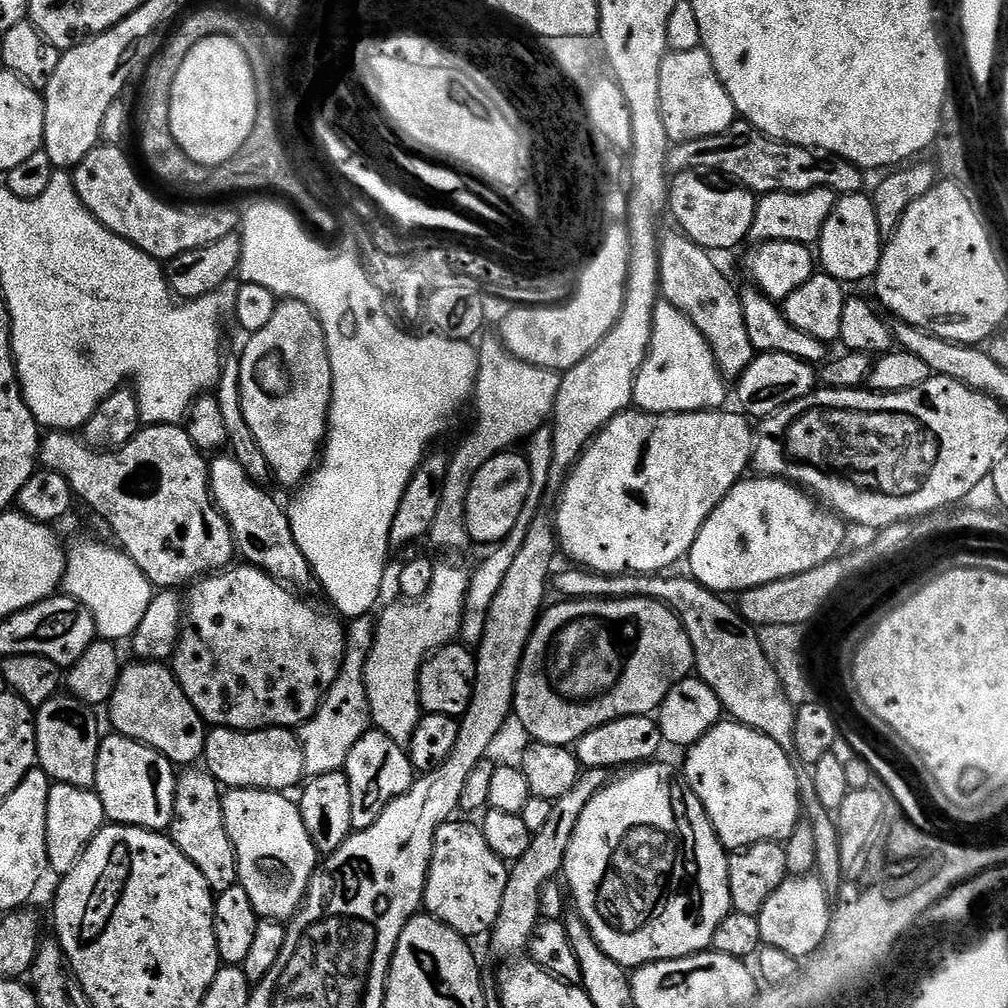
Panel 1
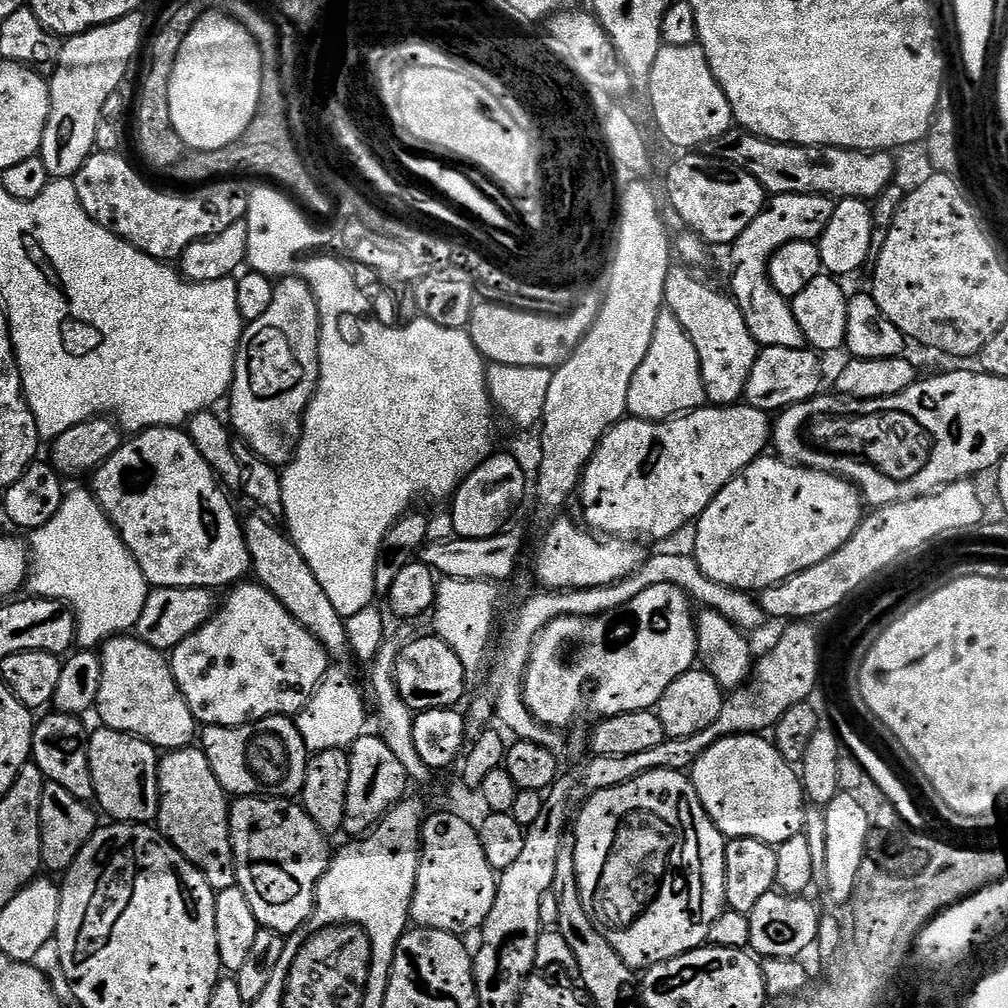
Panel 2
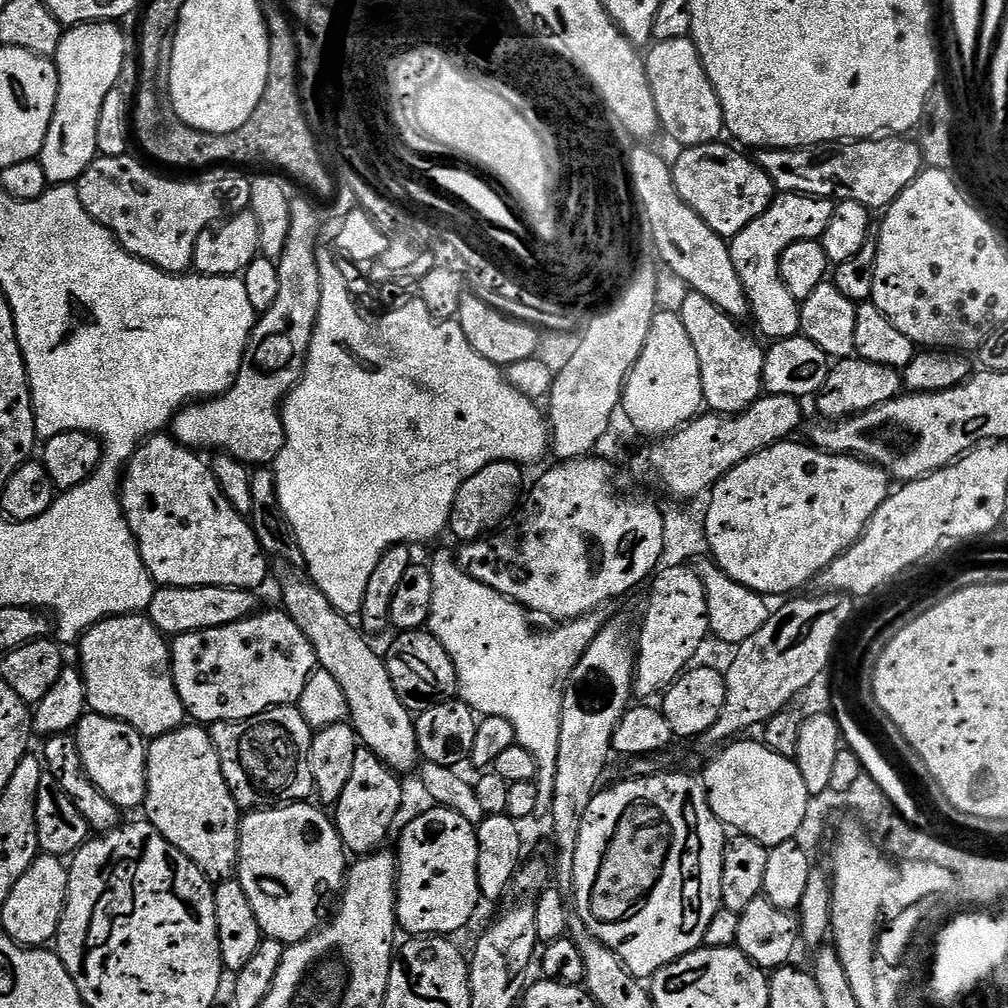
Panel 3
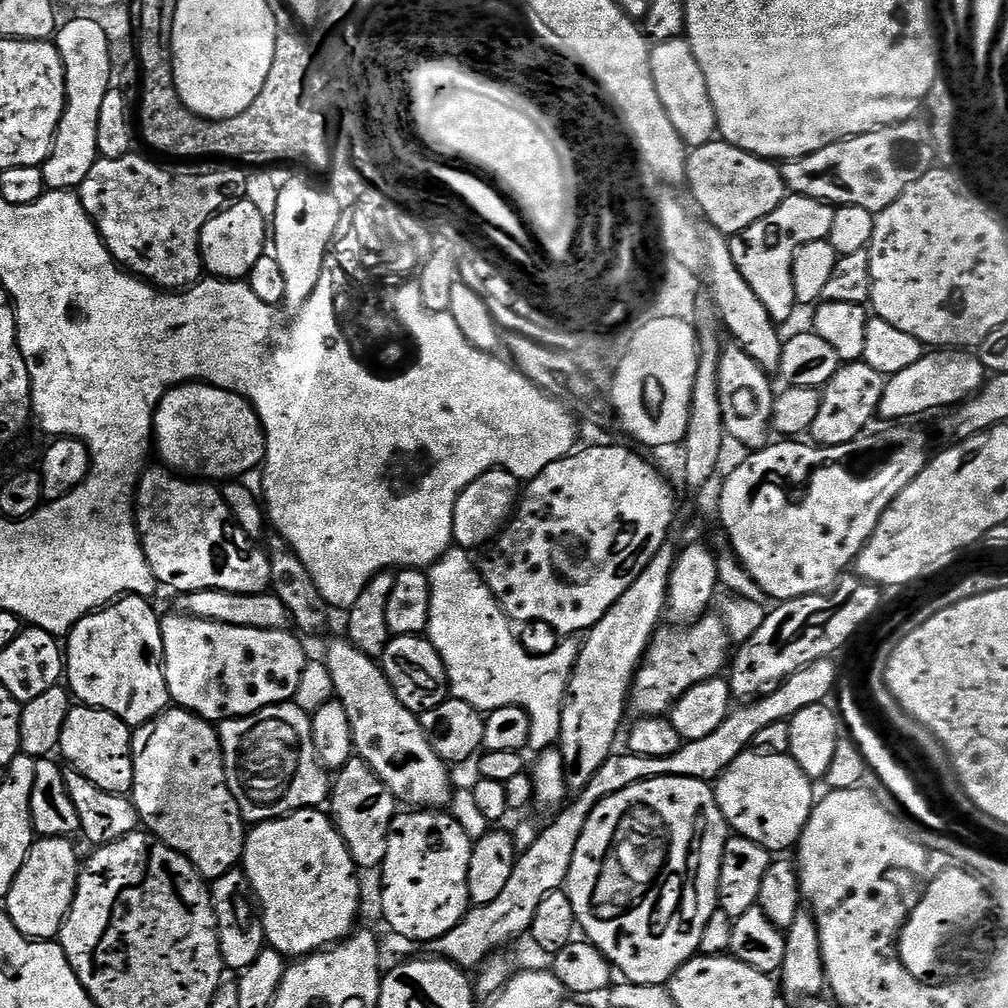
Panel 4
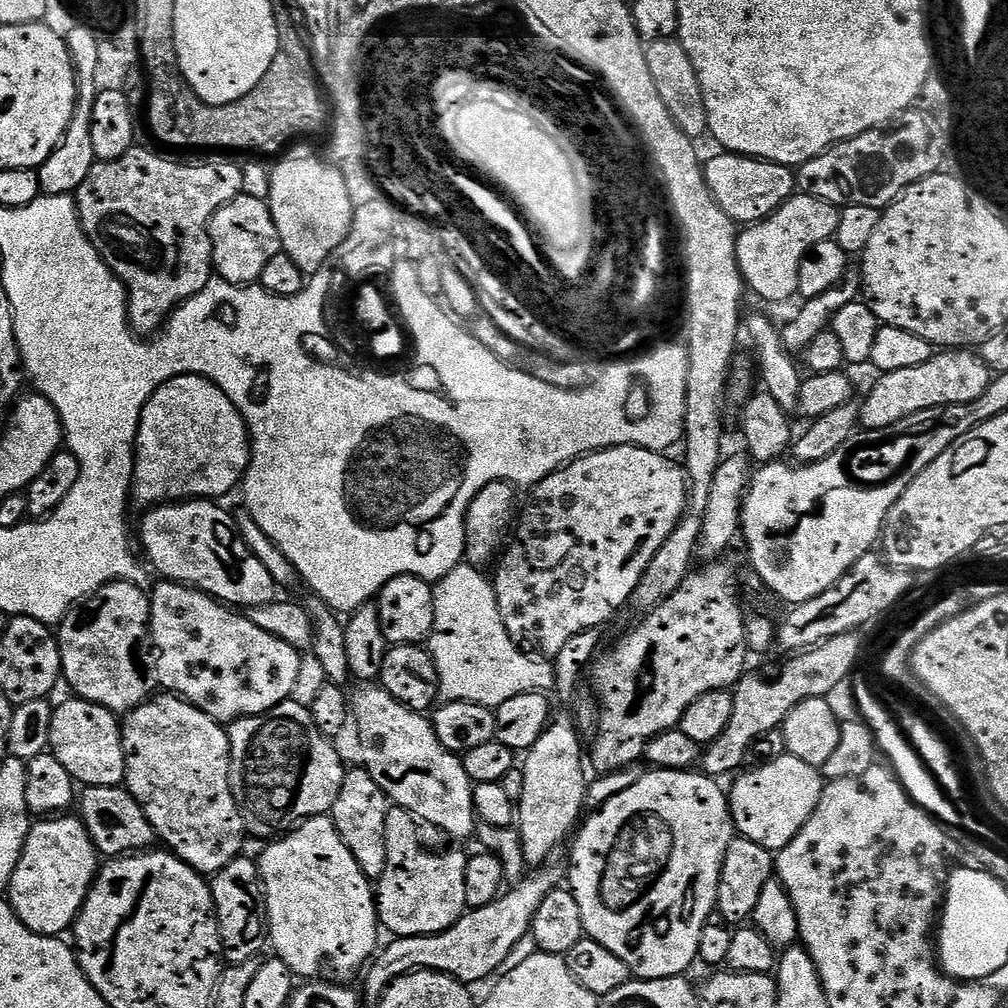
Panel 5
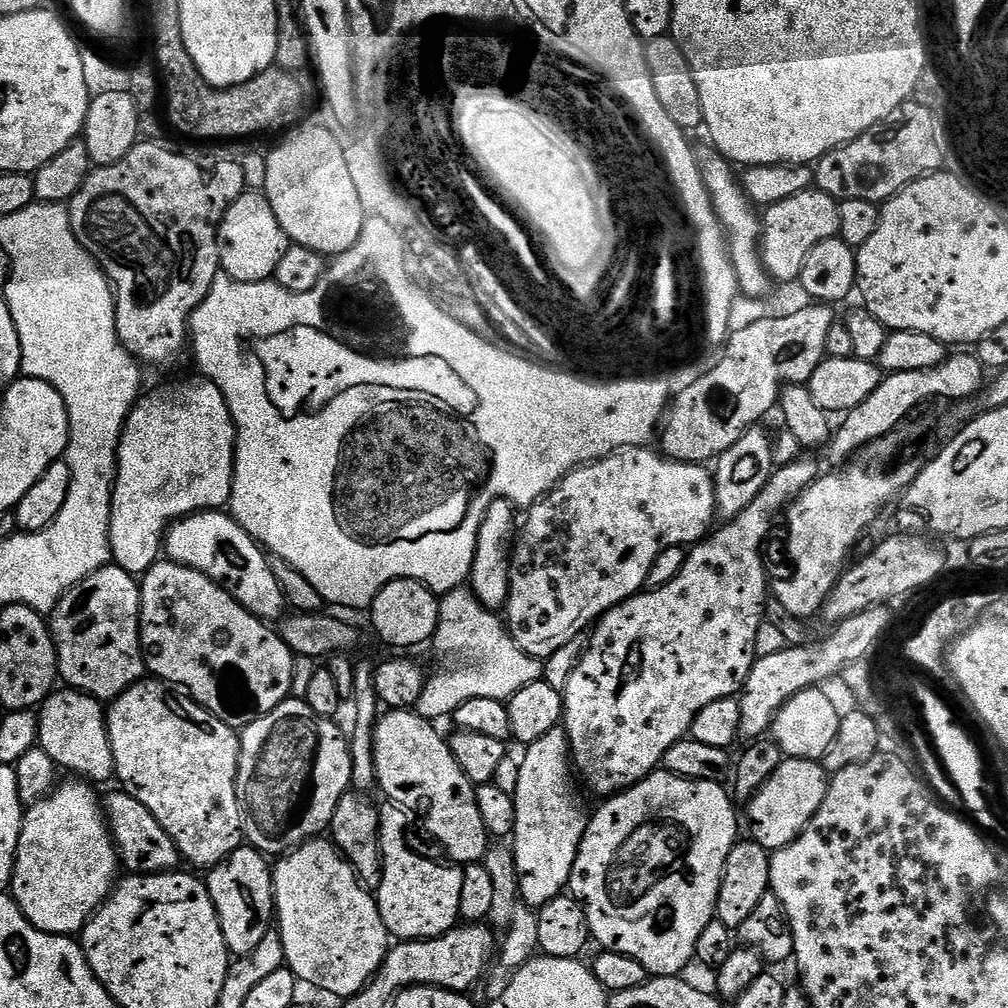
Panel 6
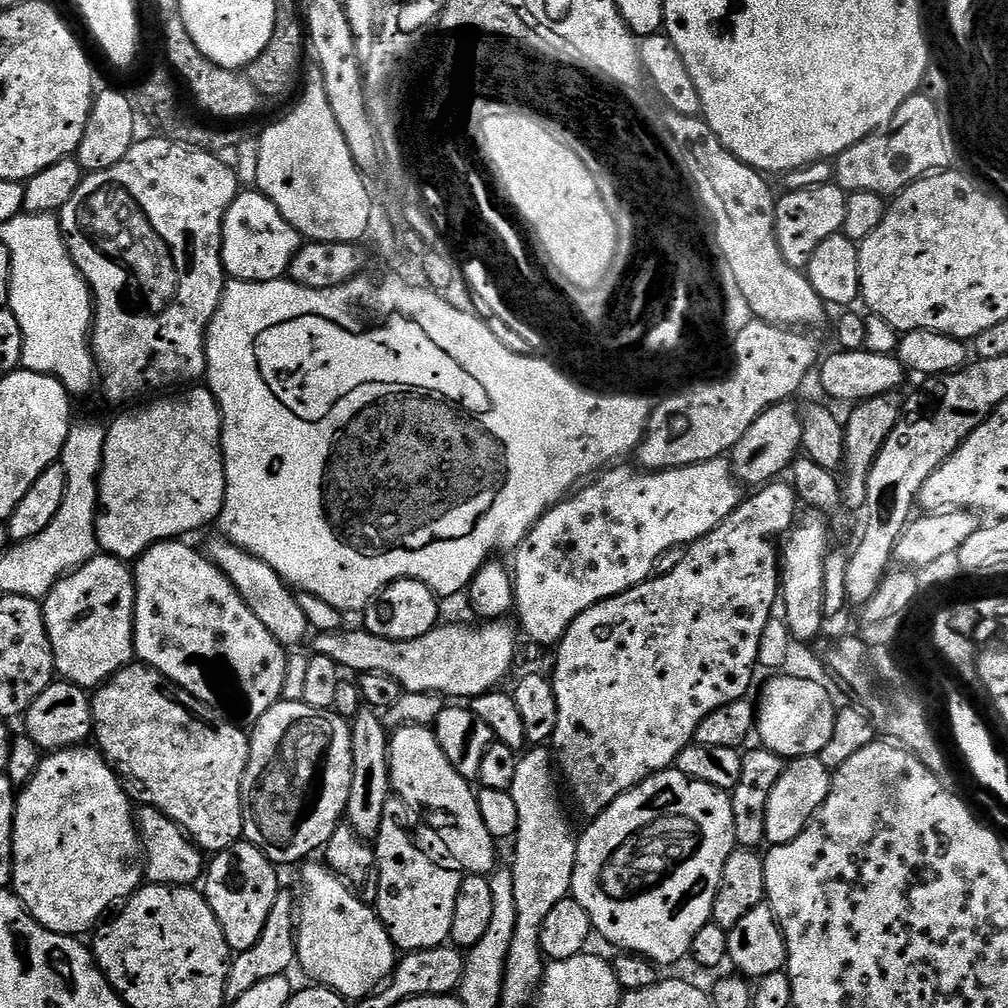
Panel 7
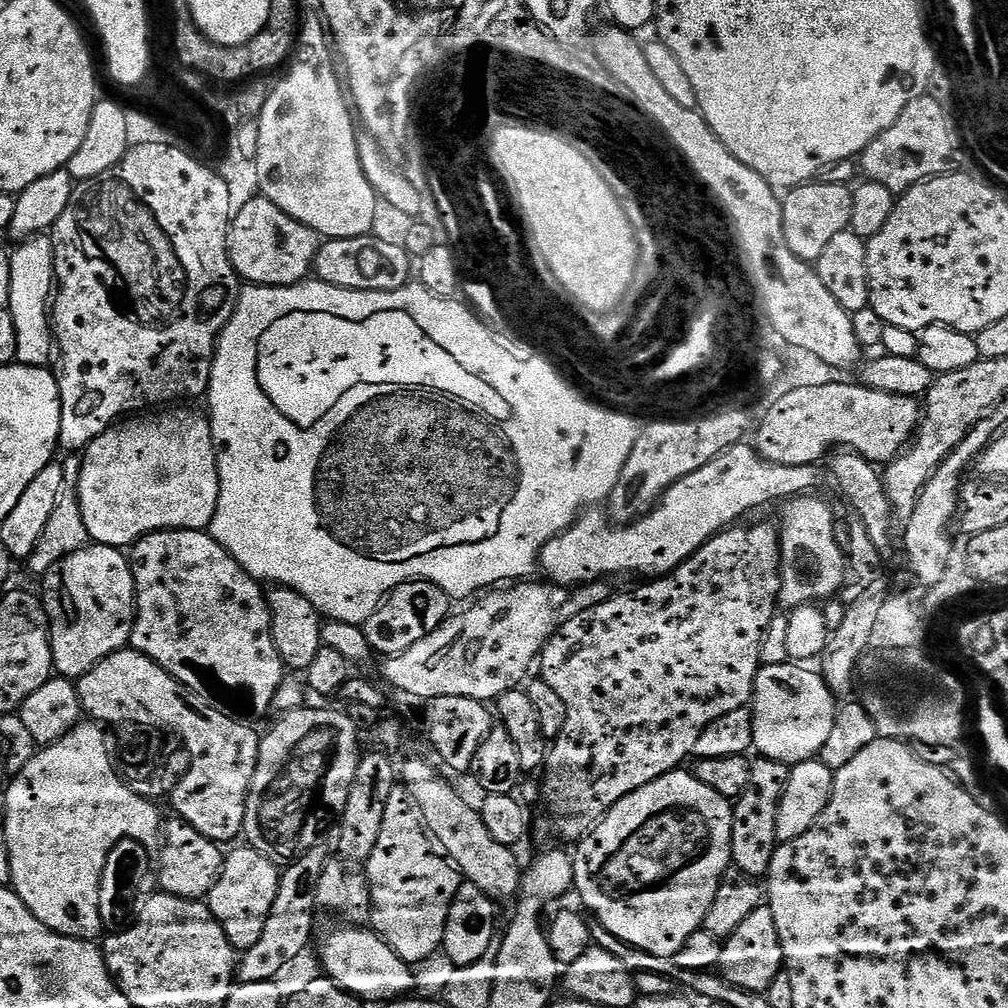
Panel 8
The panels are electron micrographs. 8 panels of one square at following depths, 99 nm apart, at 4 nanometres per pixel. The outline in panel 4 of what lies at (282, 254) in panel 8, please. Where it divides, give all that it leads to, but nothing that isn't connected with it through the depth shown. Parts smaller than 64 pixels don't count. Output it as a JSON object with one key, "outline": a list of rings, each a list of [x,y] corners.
{"outline":[[[247,199],[234,200],[228,207],[211,216],[202,226],[200,257],[204,272],[218,280],[243,281],[254,270],[258,258],[266,255],[270,244],[270,220],[262,216],[258,207]]]}

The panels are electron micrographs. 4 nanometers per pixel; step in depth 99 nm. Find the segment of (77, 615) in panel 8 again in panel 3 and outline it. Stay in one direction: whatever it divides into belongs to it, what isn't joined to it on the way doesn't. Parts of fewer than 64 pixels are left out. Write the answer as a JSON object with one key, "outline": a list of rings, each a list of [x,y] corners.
{"outline":[[[144,614],[110,616],[99,622],[81,635],[78,641],[80,661],[78,667],[86,682],[86,698],[91,711],[100,716],[109,716],[115,720],[134,726],[145,738],[155,738],[172,732],[185,723],[184,703],[176,689],[172,677],[172,653],[169,641],[164,633],[152,625]]]}

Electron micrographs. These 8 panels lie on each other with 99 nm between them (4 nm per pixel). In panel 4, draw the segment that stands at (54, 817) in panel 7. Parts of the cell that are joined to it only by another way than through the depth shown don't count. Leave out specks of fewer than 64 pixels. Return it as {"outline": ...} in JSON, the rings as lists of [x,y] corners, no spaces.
{"outline":[[[46,836],[33,843],[30,854],[14,878],[8,897],[3,900],[3,911],[8,913],[10,922],[30,940],[56,940],[60,927],[68,916],[74,902],[78,878],[82,867],[82,856],[76,853],[73,841],[66,836]]]}

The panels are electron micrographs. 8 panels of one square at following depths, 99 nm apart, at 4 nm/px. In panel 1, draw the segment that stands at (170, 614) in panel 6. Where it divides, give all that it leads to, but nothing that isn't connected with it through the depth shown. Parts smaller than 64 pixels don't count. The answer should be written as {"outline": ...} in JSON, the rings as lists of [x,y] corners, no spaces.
{"outline":[[[243,566],[244,568],[229,567],[215,574],[209,574],[193,583],[186,592],[186,611],[182,616],[180,630],[180,642],[176,645],[174,653],[174,671],[176,680],[182,686],[186,698],[198,710],[198,714],[204,719],[205,725],[218,728],[234,728],[237,730],[251,730],[254,728],[291,728],[299,729],[318,710],[322,698],[328,692],[328,687],[338,678],[338,670],[344,661],[344,637],[345,625],[335,615],[327,616],[316,608],[311,608],[304,600],[295,596],[291,587],[285,586],[281,581],[268,575],[262,568]]]}

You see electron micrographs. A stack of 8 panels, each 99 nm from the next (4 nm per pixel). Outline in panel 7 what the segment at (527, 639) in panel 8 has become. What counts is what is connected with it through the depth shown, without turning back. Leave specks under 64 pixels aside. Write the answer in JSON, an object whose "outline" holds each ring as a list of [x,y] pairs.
{"outline":[[[484,622],[479,625],[481,628],[467,628],[464,624],[437,626],[422,638],[413,640],[387,640],[367,630],[321,632],[315,637],[316,641],[311,641],[311,651],[330,658],[341,670],[349,668],[355,674],[386,674],[397,680],[405,693],[428,692],[471,698],[503,685],[500,683],[507,678],[516,660],[517,629],[504,623],[508,622]]]}

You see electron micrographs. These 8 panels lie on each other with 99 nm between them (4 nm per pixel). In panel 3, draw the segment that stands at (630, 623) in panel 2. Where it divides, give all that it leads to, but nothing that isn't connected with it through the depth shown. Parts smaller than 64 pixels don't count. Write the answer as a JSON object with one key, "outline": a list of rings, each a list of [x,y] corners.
{"outline":[[[688,566],[662,569],[655,573],[651,584],[652,593],[644,608],[640,636],[638,632],[634,681],[637,697],[663,693],[695,661],[692,659],[695,658],[696,651],[703,646],[704,639],[709,639],[710,636],[706,590],[695,570]]]}

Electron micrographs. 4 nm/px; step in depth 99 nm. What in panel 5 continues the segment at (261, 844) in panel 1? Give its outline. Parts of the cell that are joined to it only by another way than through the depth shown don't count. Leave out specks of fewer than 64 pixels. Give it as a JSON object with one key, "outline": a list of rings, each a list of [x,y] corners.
{"outline":[[[331,815],[310,818],[269,844],[272,845],[258,856],[258,863],[268,907],[268,938],[270,948],[276,951],[275,959],[286,962],[293,977],[308,982],[322,979],[347,985],[356,975],[357,979],[378,951],[382,925],[373,881],[354,862],[354,854],[342,842]]]}

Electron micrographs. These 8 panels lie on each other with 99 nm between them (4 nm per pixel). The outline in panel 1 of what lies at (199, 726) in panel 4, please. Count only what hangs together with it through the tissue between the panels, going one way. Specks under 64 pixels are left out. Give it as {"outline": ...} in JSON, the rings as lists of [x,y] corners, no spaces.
{"outline":[[[196,770],[181,771],[176,781],[174,818],[172,819],[170,835],[172,841],[178,846],[178,850],[182,850],[182,854],[186,854],[186,858],[190,858],[190,862],[194,862],[194,866],[198,866],[198,874],[202,874],[202,878],[206,878],[206,882],[212,887],[213,893],[219,894],[237,887],[238,866],[236,865],[236,851],[230,842],[230,834],[226,834],[221,785],[217,784],[215,778],[209,776],[207,771],[192,771]]]}

